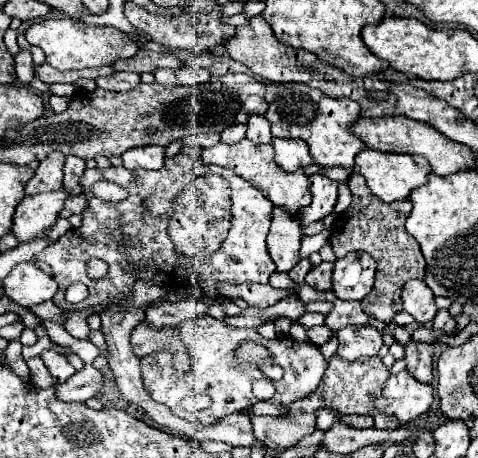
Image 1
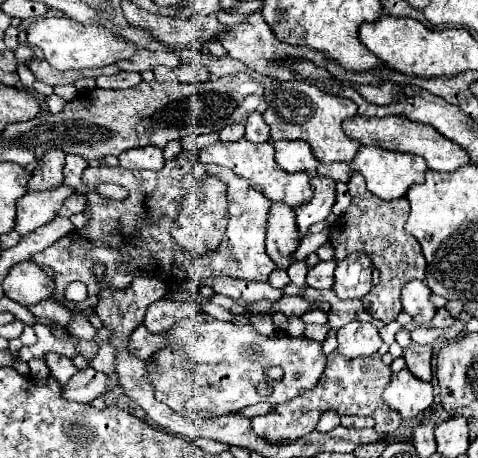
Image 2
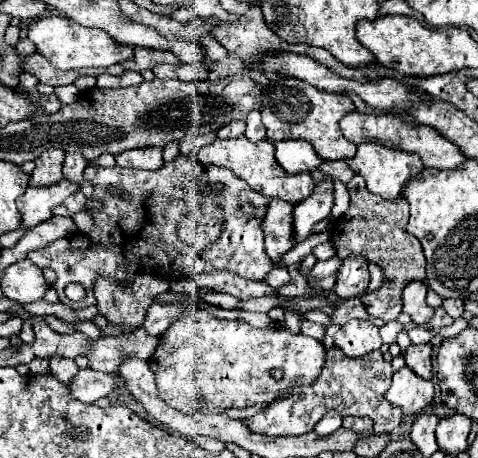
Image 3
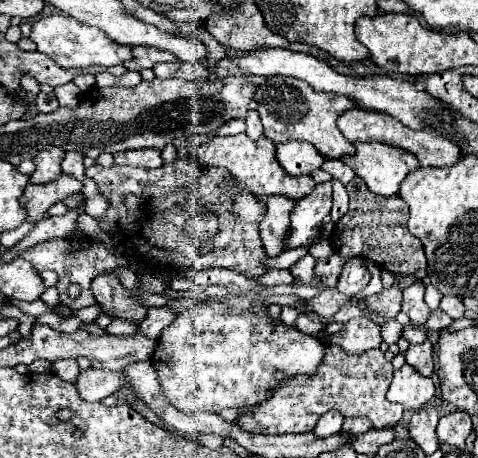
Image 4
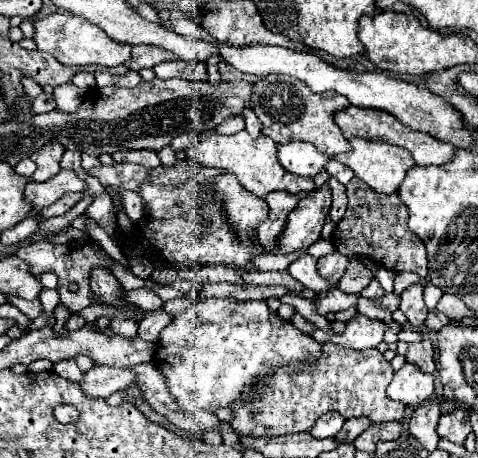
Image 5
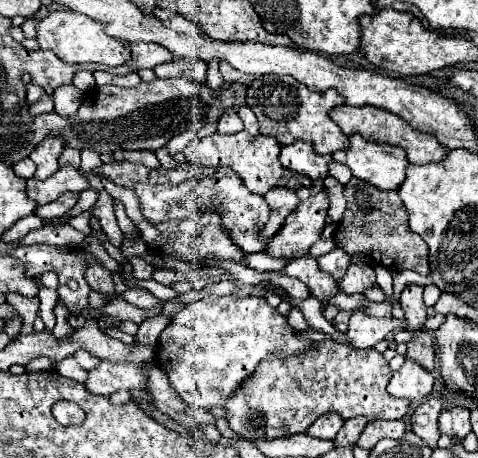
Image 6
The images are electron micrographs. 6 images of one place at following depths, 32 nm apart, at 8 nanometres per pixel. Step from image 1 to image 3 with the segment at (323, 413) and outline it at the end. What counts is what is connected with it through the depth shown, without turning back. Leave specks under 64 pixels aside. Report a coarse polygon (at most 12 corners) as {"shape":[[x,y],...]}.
{"shape":[[336,410],[326,412],[316,424],[318,436],[328,436],[342,426]]}

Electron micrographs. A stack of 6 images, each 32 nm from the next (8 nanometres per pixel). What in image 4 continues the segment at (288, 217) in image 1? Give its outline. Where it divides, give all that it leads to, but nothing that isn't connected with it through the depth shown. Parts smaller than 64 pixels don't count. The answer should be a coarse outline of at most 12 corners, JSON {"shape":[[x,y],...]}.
{"shape":[[268,196],[260,238],[268,256],[280,254],[288,216],[288,196]]}

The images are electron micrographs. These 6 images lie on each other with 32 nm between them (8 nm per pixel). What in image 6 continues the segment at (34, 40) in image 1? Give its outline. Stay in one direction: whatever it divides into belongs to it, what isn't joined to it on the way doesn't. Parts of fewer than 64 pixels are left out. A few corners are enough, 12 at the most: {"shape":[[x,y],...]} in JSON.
{"shape":[[60,10],[38,22],[42,50],[68,64],[120,66],[130,44]]}

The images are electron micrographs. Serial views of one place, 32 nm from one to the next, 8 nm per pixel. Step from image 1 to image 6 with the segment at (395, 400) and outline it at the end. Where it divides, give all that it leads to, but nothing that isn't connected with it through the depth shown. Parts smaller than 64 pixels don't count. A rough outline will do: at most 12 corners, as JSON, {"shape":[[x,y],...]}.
{"shape":[[414,360],[394,372],[388,392],[420,402],[434,376]]}

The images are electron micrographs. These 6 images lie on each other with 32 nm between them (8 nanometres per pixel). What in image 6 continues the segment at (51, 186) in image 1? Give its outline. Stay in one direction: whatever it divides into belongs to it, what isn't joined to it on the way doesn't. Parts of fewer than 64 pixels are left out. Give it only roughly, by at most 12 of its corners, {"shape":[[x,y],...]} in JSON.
{"shape":[[48,134],[30,160],[38,166],[36,178],[44,180],[58,170],[64,150],[60,136]]}

